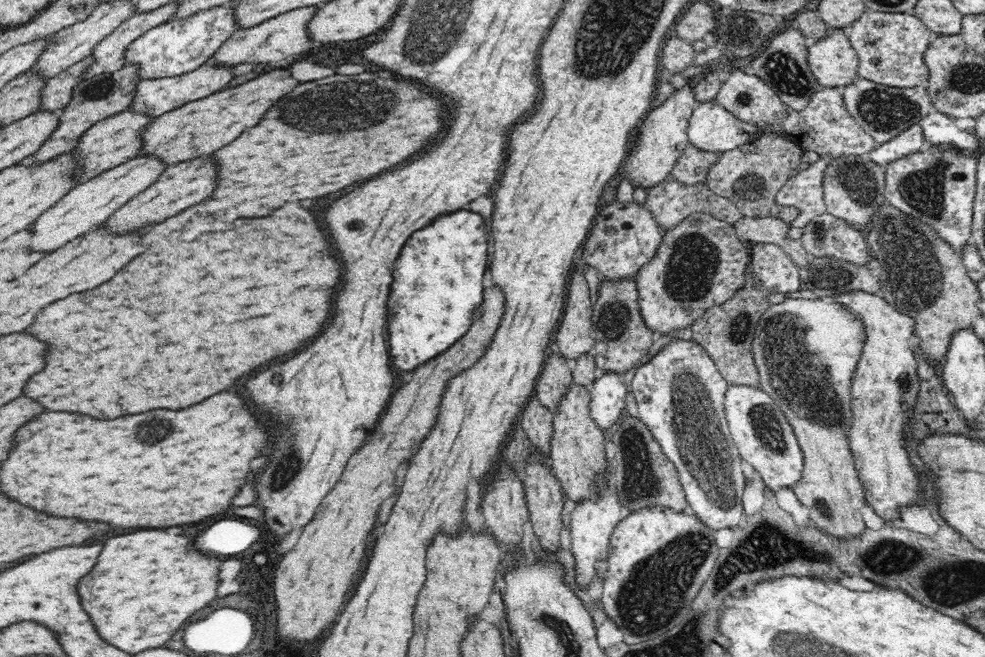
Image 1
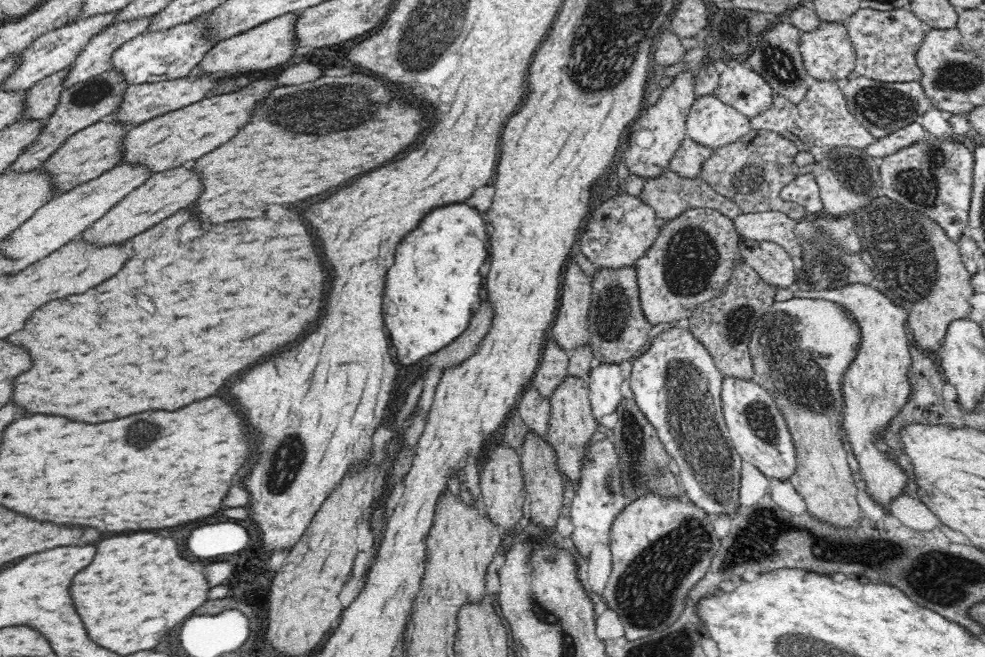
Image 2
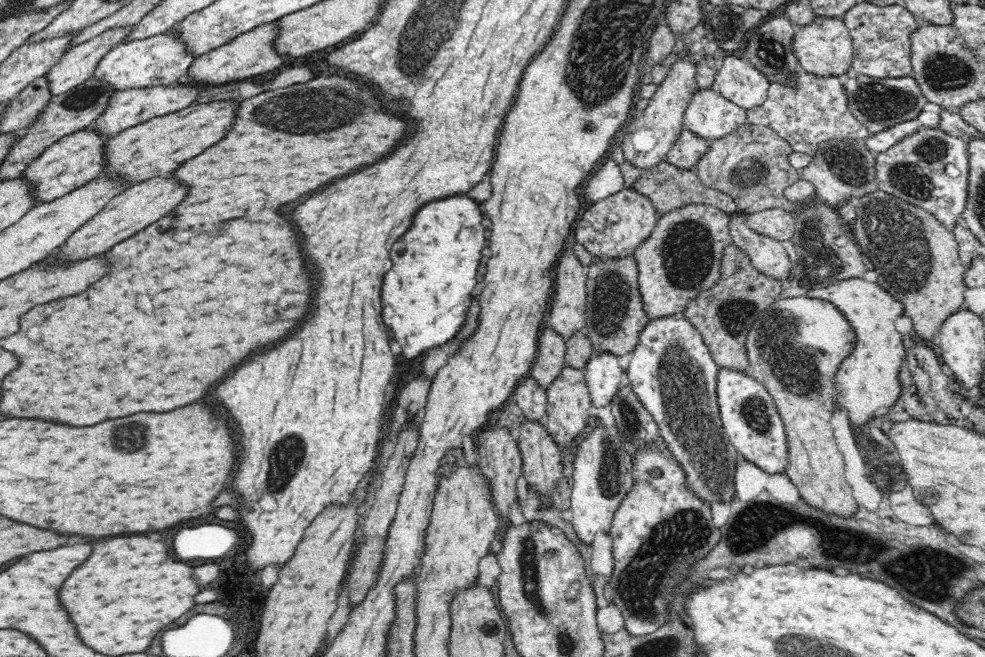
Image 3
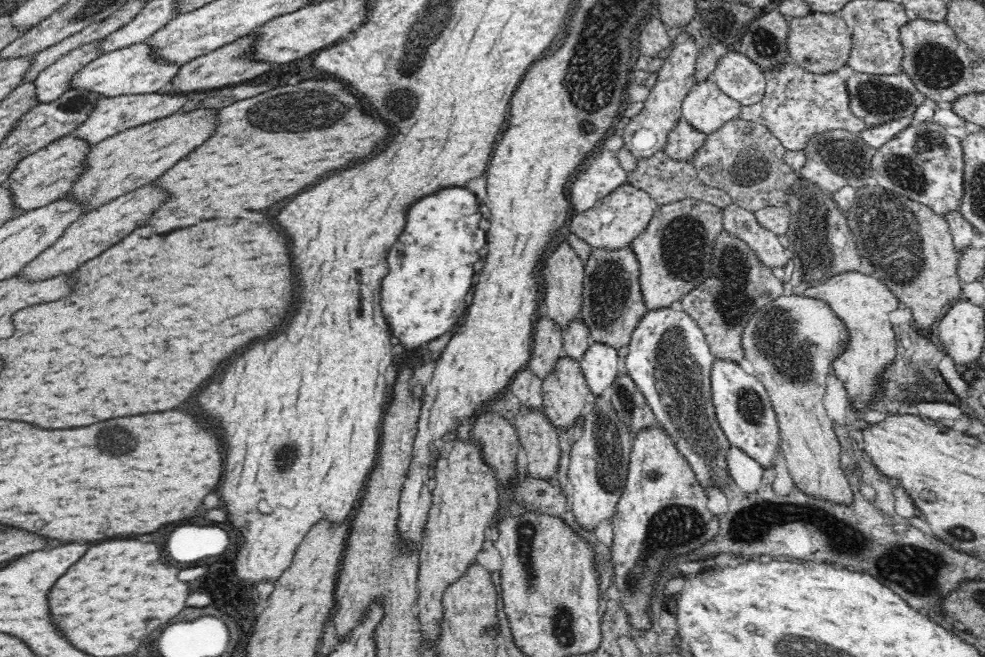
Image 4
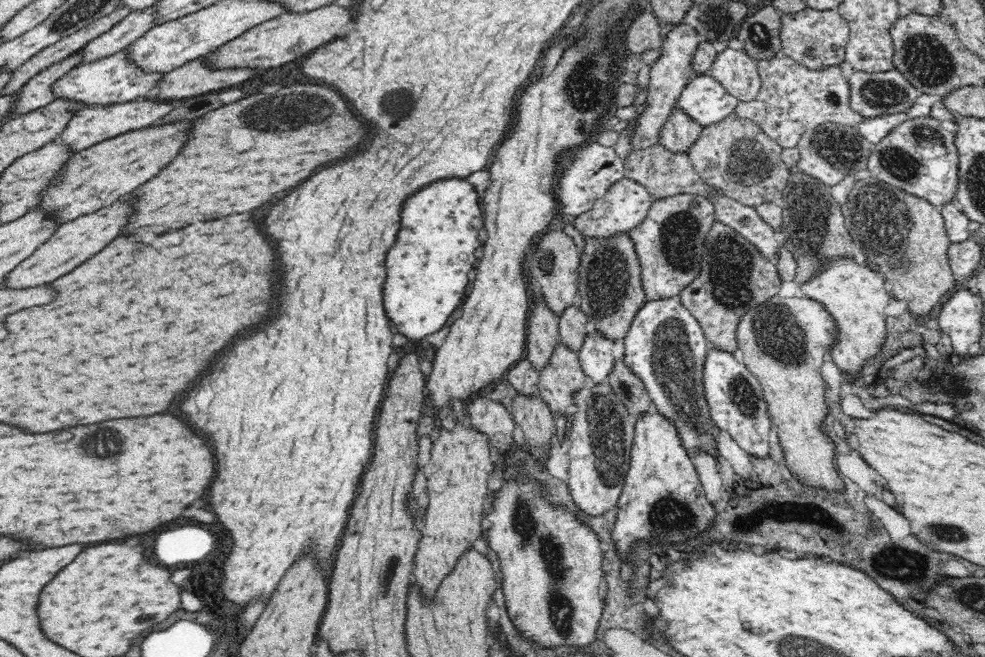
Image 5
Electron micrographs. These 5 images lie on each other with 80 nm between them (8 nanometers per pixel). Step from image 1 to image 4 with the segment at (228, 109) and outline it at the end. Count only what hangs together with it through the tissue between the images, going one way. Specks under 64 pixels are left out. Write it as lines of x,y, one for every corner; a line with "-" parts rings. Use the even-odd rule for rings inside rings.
197,109
194,112
174,113
106,138
91,146
82,162
84,170
74,180
72,188
58,199
76,201
86,213
97,210
118,196
124,196
130,190
136,190
170,170
178,160
190,154
190,150
200,146
214,132
214,122
216,110

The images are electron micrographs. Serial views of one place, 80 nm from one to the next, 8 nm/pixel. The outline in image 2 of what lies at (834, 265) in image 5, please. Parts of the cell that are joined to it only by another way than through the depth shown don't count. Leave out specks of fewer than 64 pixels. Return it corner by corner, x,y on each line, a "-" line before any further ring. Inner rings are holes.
844,284
834,290
800,290
795,297
824,299
835,302
846,309
860,327
861,344
858,354
848,364
842,374
840,391
842,391
842,426
847,430
847,439
852,445
853,454
859,464
861,480
866,483
865,489
875,498
877,504
888,509
892,498
904,492
908,476
896,465
896,462
880,452
874,445
884,426
894,418
900,408
906,404
910,394
908,368
910,368
909,341
905,337
904,324
908,311
896,306
882,291
868,284

